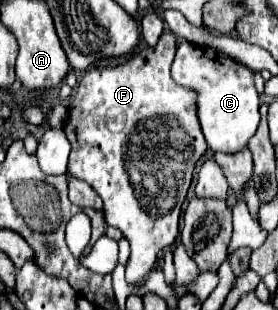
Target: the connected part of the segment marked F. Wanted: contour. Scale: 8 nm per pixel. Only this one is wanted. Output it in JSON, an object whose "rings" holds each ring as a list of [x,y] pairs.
{"rings":[[[166,30],[156,48],[136,50],[132,58],[122,66],[88,70],[82,76],[76,94],[70,96],[68,104],[68,134],[76,134],[76,144],[72,142],[68,172],[88,182],[98,192],[104,202],[108,226],[122,230],[124,238],[128,238],[132,250],[128,258],[128,284],[132,286],[150,274],[158,254],[176,240],[178,218],[192,182],[192,172],[208,148],[198,124],[196,92],[174,84],[170,76],[176,46],[174,38],[176,36]]]}

